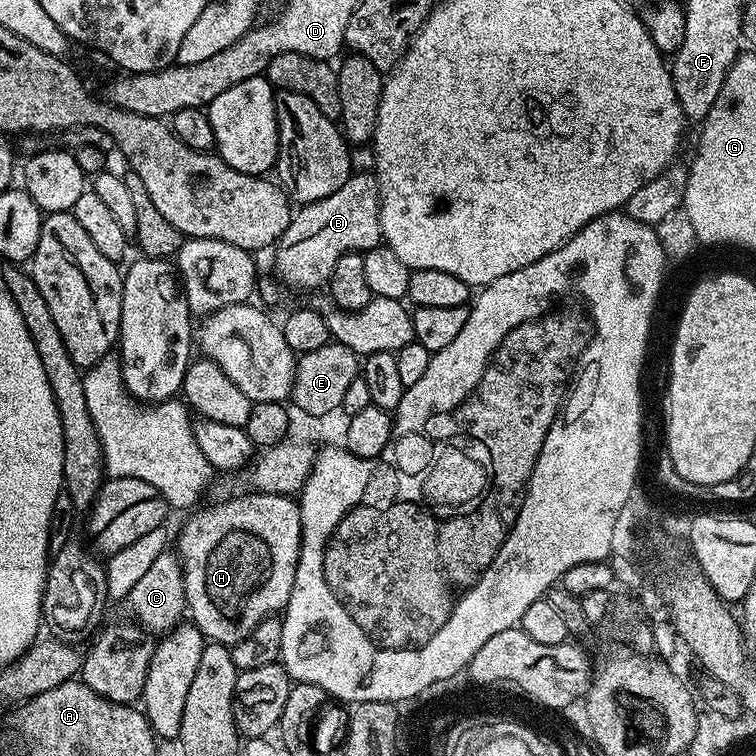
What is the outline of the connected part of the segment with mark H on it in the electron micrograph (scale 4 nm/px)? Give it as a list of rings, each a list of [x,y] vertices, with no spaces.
[[[250,492],[235,495],[234,498],[190,517],[180,532],[178,547],[180,565],[184,571],[186,612],[191,623],[211,643],[229,646],[249,639],[252,631],[267,616],[283,613],[294,586],[302,538],[300,506],[292,496]]]

